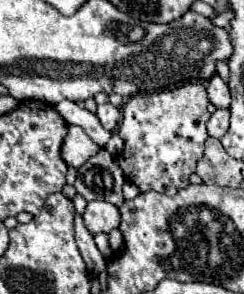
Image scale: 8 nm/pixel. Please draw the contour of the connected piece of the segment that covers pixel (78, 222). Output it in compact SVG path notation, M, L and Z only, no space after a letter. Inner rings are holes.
M73 214L75 218L75 240L77 240L77 246L79 246L79 252L83 256L83 262L87 264L89 272L93 274L101 274L107 266L107 260L103 258L103 254L97 250L95 242L93 242L93 236L89 234L89 230L85 228L83 224L83 218L81 214Z

